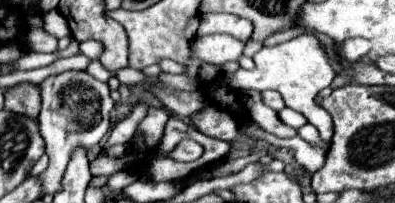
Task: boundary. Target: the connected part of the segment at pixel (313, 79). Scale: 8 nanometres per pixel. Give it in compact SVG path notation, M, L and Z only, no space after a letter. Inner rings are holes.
M304 32L284 44L264 46L260 52L254 54L254 64L256 64L254 70L240 68L238 74L232 78L232 86L236 90L258 90L258 92L276 90L282 94L282 100L286 102L288 108L302 112L306 120L318 128L322 140L332 138L332 132L334 132L332 118L328 116L324 108L316 106L314 98L322 88L330 86L336 72L328 60L324 46L318 42L318 38L312 32Z

